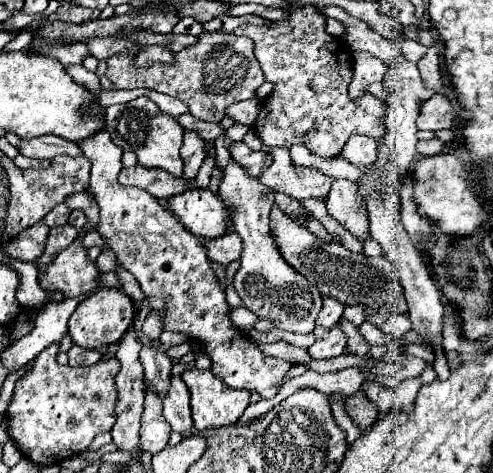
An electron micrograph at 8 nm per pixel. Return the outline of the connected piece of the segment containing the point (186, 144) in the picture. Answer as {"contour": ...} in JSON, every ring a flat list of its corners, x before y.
{"contour":[[187,131,183,137,181,155,185,161,185,173,183,179,193,179,205,159,205,139,199,135,199,131]]}

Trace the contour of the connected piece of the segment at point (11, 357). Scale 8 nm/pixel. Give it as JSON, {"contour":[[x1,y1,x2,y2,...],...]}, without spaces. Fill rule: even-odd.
{"contour":[[87,295,77,297,65,297,59,303,47,303,39,309,39,315,35,319,35,327,25,337,13,341,11,347,7,347,1,353,1,361,9,371,17,371,19,367,27,365,27,361,35,359,47,345,61,341,67,335,67,323,71,313,77,309,77,305]]}

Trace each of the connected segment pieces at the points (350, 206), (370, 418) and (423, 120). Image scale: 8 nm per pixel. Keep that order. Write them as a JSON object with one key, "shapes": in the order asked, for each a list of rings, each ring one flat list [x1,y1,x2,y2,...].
{"shapes":[[[333,179,325,205,327,213,333,215,333,219,337,219,359,241,369,237,367,213,361,209,355,183,351,183,349,179]],[[355,393,353,397,349,397,345,405,347,405,345,409,347,409,349,417,353,419,353,423,355,423,361,431,363,431,367,425,371,425,371,423,377,421,377,407,375,407,371,401,367,401,361,393]],[[433,95,421,107,417,127,439,131,439,129,455,129,459,117,455,115,455,103,451,103,445,95]]]}

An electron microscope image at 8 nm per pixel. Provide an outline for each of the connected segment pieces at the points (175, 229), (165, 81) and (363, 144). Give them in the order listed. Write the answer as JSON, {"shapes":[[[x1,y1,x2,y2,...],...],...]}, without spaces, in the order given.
{"shapes":[[[105,127,93,137,87,137,81,149,91,161,89,193,95,195,101,209,99,233,105,237,111,251,115,251,121,267,135,275,151,311,161,315,165,331,189,335,189,341,199,345,201,353,211,359,211,373,229,387,247,389,261,399,273,399,287,381,293,363,265,355,255,341,233,325,229,317,231,307,225,301,225,287,221,287,215,269,211,269,211,261,207,259,205,239,191,235,191,231,175,221,147,191,123,189,117,183,119,171,123,169,123,149,113,143,111,133]],[[201,33,199,35,199,43,193,47,187,47,183,51,179,51,175,55,177,63,175,65,153,65,151,69,137,69,133,65,133,55,139,47,133,47,127,53,115,55,107,61,107,77,113,81,115,89,135,89,135,87,147,87,147,89,155,89,159,93,167,93,171,97,179,97,187,107,189,113,197,119,203,121,211,121,211,123,219,123,225,117,225,109,233,103,245,101,245,99,253,99,255,91,265,83,263,71,259,67,259,61,253,55,253,43,247,37,237,37,237,35,227,35,227,33]],[[351,137,343,147,343,159,353,165,373,165,377,159,377,141,373,137]]]}

